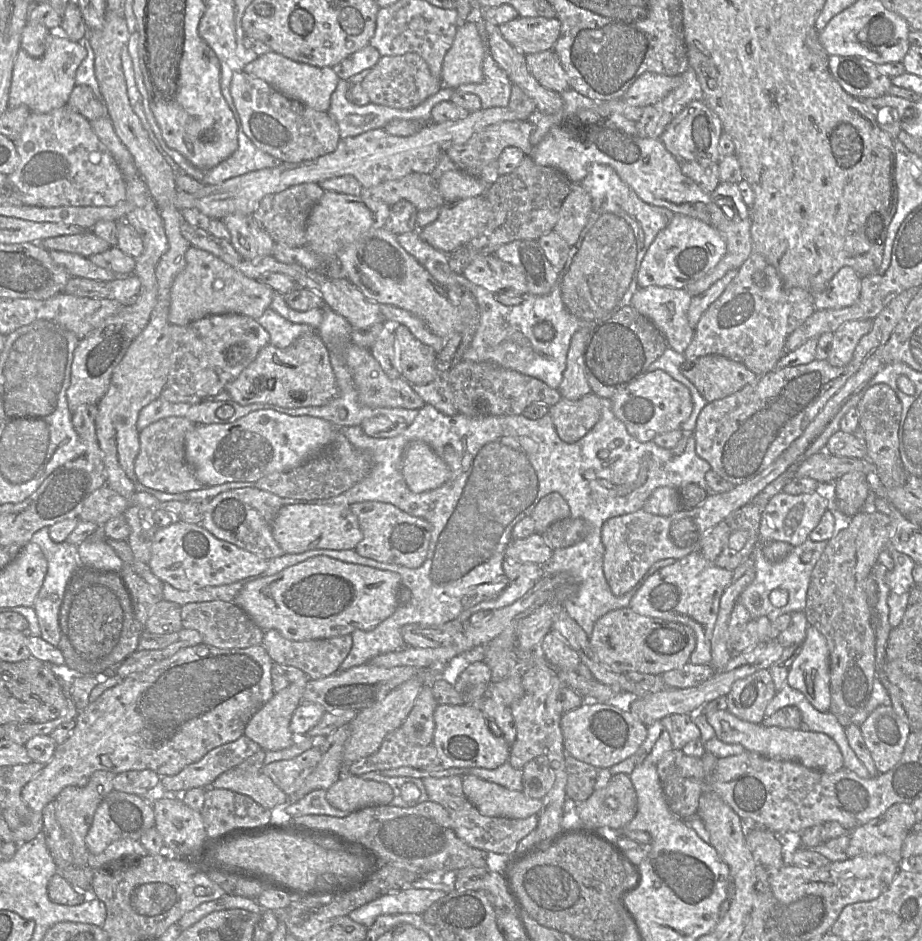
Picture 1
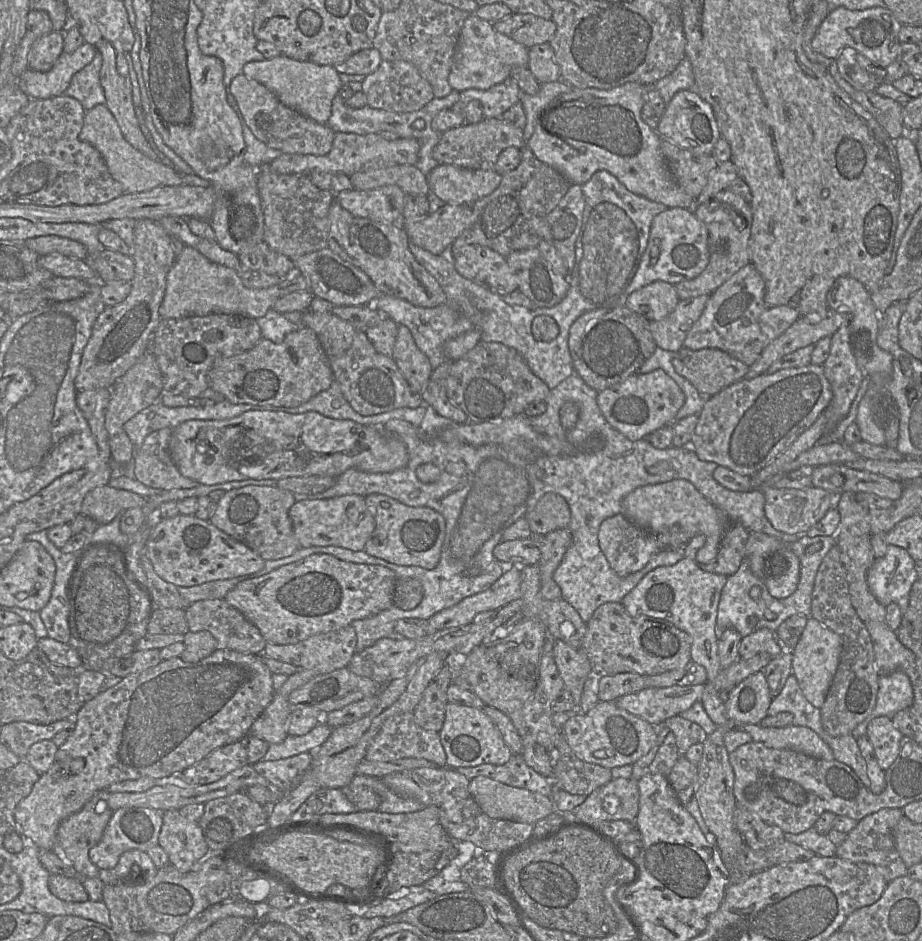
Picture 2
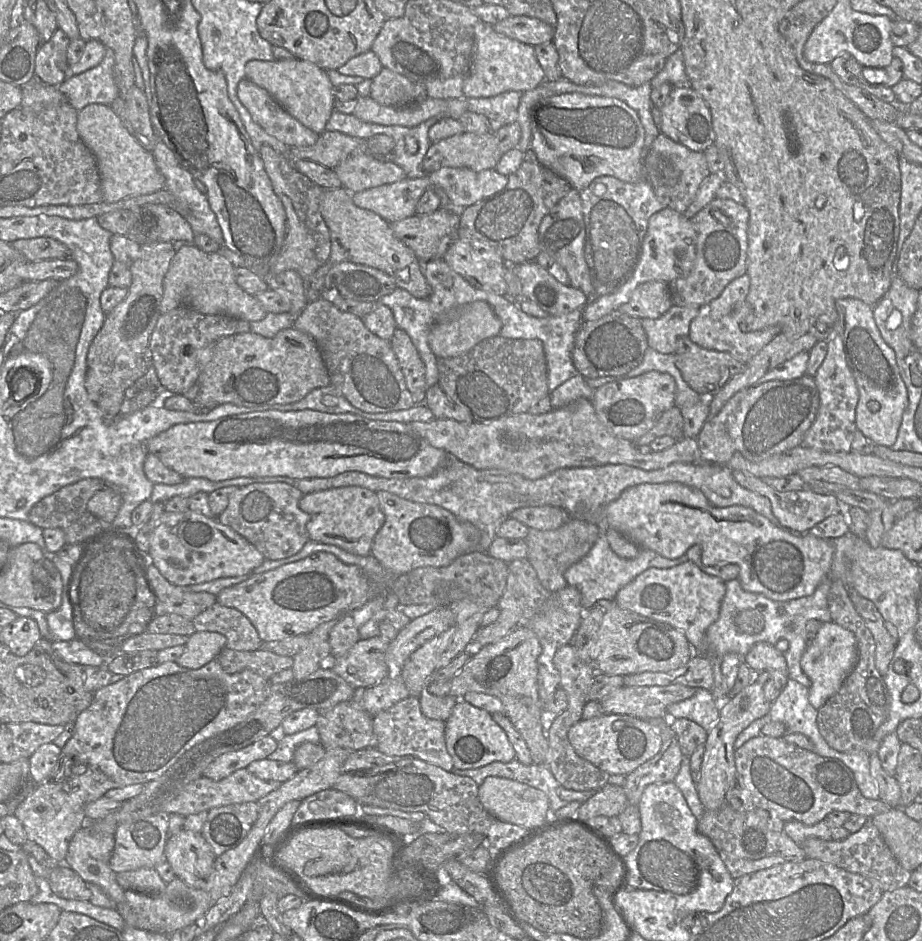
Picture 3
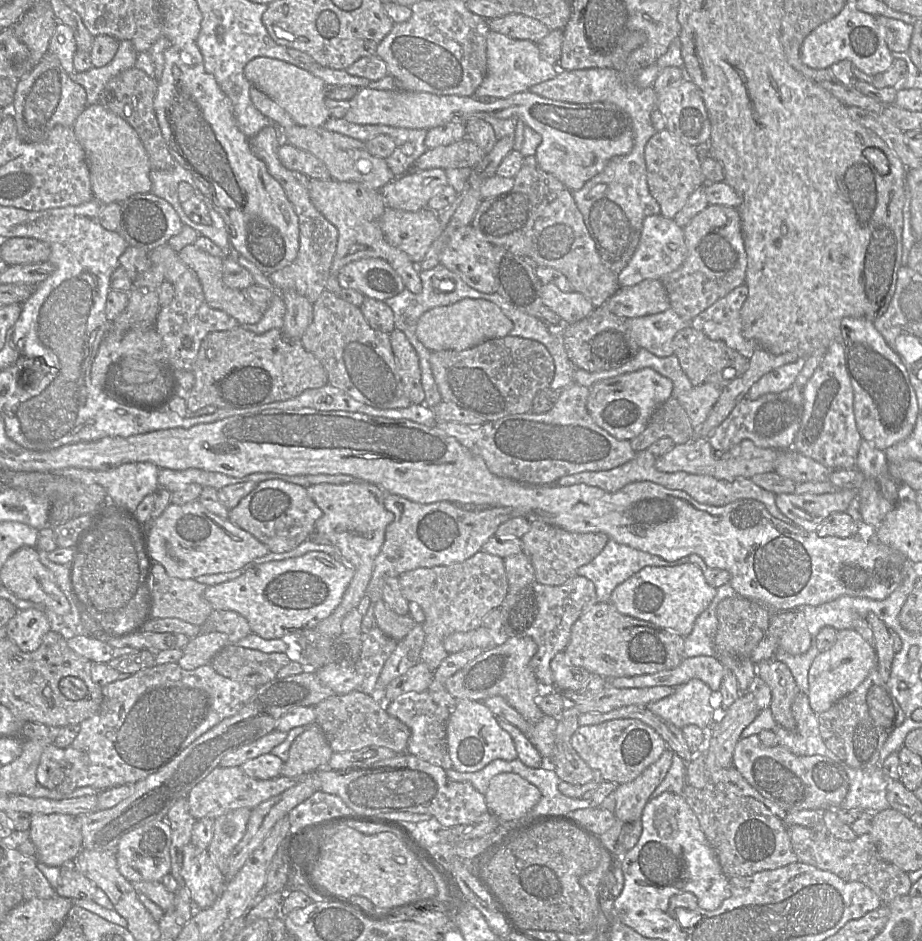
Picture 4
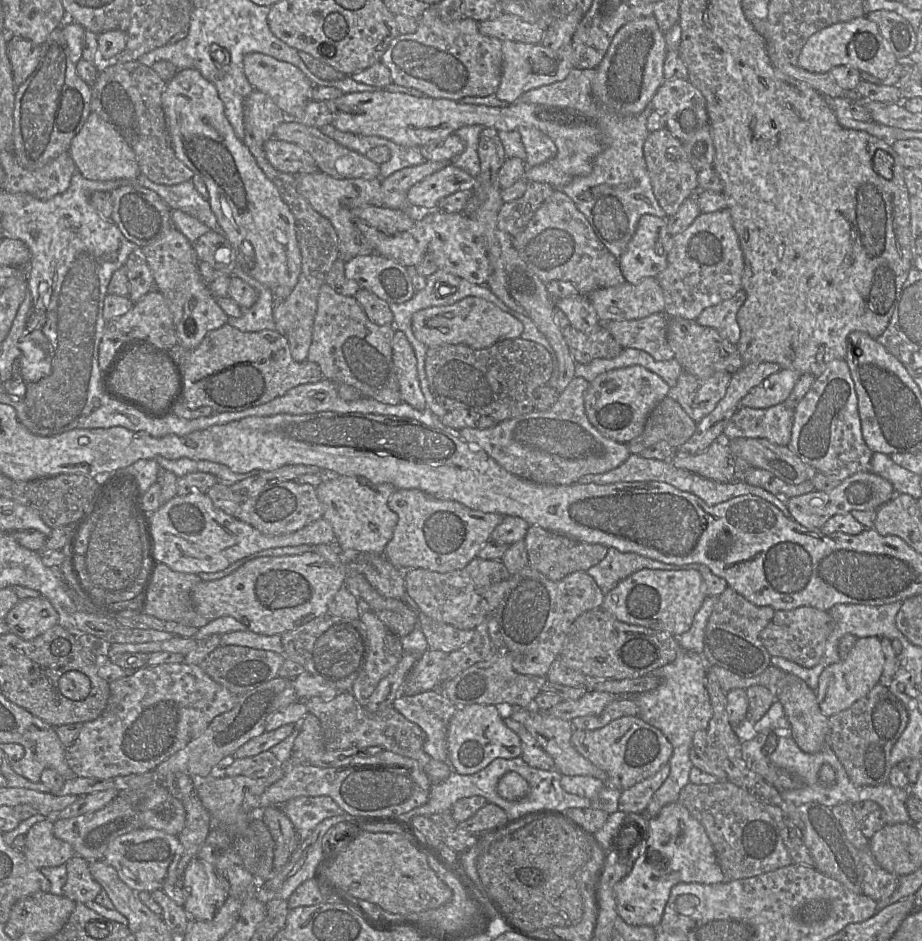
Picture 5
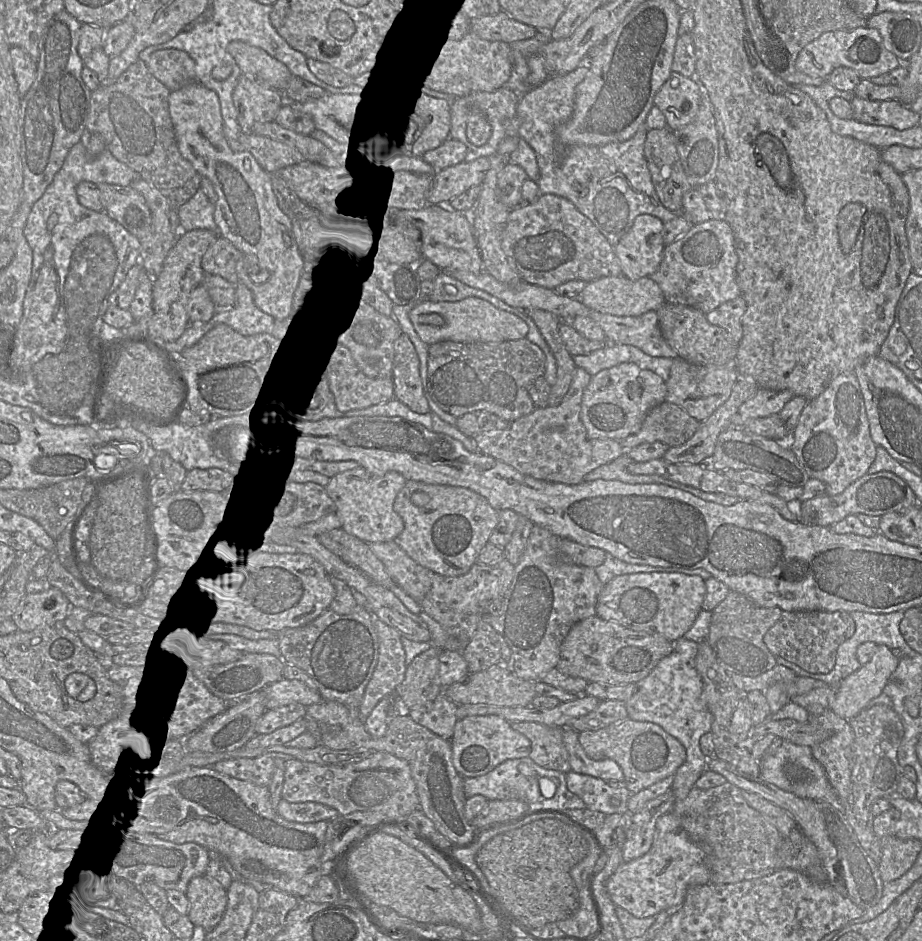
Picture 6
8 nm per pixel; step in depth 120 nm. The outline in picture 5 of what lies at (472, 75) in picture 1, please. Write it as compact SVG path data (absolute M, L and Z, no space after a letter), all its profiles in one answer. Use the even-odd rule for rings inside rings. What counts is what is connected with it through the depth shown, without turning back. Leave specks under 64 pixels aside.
M502 41L502 52L502 77L495 95L498 99L509 104L518 101L522 94L529 90L565 79L573 68L571 42L557 50L553 50L541 43Z

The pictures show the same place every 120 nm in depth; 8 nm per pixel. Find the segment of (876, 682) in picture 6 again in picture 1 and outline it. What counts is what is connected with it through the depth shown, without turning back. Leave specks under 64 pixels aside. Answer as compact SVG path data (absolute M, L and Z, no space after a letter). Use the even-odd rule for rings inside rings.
M807 627L806 637L786 681L792 688L799 690L818 711L829 711L830 654L826 638L816 627Z

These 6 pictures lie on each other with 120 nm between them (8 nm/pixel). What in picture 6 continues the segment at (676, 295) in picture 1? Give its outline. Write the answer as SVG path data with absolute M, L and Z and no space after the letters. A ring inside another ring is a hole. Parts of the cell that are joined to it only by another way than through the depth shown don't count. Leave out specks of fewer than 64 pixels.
M620 275L603 277L586 283L580 295L580 301L599 313L615 316L639 316L648 311L657 311L665 299L659 285L650 277L632 281Z

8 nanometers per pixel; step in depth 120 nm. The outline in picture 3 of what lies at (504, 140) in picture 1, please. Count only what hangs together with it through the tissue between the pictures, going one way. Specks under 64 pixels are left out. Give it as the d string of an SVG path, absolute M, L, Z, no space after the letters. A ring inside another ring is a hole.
M463 131L432 143L422 161L422 168L426 174L443 167L495 169L501 155L495 133L479 135Z

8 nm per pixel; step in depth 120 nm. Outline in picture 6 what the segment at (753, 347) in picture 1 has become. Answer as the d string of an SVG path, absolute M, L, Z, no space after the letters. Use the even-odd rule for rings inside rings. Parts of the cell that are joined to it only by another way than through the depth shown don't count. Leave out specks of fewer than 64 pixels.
M739 295L733 300L719 305L714 310L706 314L707 321L726 330L736 345L742 338L741 319L746 310L746 302Z

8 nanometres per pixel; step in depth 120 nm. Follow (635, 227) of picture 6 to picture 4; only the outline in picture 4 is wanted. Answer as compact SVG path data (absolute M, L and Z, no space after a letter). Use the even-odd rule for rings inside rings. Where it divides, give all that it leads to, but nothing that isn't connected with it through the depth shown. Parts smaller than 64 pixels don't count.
M651 215L644 219L638 247L627 266L618 274L619 287L634 286L646 279L661 280L678 269L686 257L684 230L673 219Z

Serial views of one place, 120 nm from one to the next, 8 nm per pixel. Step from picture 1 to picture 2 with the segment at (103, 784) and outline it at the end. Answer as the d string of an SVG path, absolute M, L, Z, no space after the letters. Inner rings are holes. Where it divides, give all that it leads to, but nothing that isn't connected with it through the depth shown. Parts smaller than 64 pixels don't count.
M97 792L77 813L61 822L57 832L58 851L76 869L80 878L96 878L100 869L91 862L89 851L98 844L109 823L113 811L109 807L109 792Z

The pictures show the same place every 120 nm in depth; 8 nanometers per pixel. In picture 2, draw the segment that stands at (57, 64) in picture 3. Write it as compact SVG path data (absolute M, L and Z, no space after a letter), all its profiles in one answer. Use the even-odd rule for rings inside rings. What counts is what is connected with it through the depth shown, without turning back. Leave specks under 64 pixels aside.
M52 31L34 42L28 53L29 69L50 70L63 52L64 31Z

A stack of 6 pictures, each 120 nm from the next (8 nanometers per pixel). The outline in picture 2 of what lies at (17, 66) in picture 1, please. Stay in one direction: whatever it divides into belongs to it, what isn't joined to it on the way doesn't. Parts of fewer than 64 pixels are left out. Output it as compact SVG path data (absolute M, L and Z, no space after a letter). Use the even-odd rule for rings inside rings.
M84 42L72 53L62 52L54 66L45 72L26 70L16 80L20 89L31 99L47 99L63 95L75 73L88 65L96 48Z

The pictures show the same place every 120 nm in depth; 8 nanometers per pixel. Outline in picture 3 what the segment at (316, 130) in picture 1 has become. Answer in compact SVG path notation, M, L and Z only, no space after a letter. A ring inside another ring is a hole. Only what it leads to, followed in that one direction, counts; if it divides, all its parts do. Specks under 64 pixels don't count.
M246 77L238 83L237 96L253 121L288 148L316 143L318 134L293 118L266 90Z

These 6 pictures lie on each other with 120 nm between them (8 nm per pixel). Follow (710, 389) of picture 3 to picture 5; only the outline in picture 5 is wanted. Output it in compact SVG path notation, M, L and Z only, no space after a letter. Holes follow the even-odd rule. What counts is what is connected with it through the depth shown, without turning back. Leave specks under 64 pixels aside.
M669 317L667 339L683 371L696 377L708 378L717 372L734 374L744 365L737 345L721 337L717 330L699 325L696 320Z

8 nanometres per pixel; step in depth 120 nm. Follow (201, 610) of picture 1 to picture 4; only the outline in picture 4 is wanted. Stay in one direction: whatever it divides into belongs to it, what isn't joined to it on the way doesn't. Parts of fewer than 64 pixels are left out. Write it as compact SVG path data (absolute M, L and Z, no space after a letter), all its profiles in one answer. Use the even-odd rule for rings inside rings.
M213 610L201 626L201 633L220 632L228 636L229 644L238 641L252 633L247 620L237 612L230 610Z

